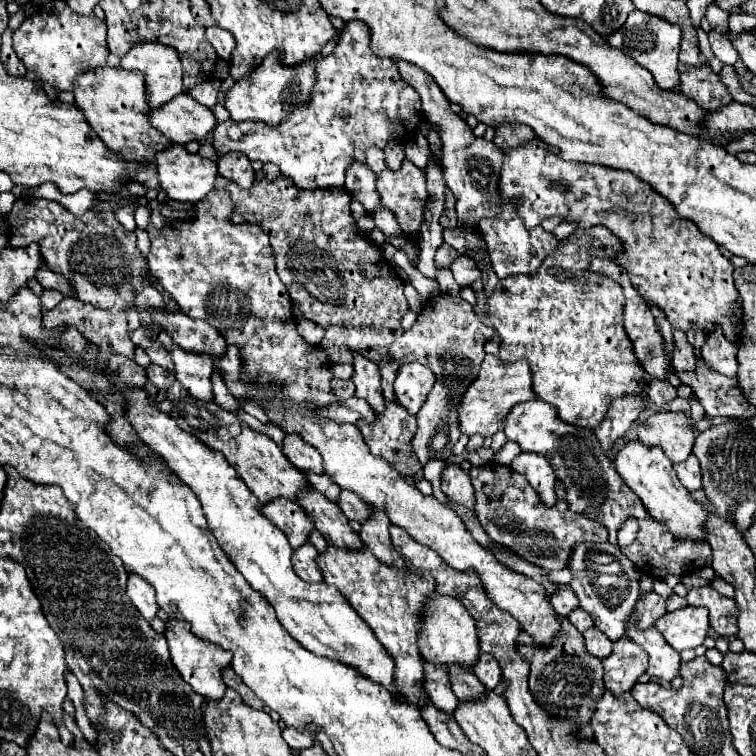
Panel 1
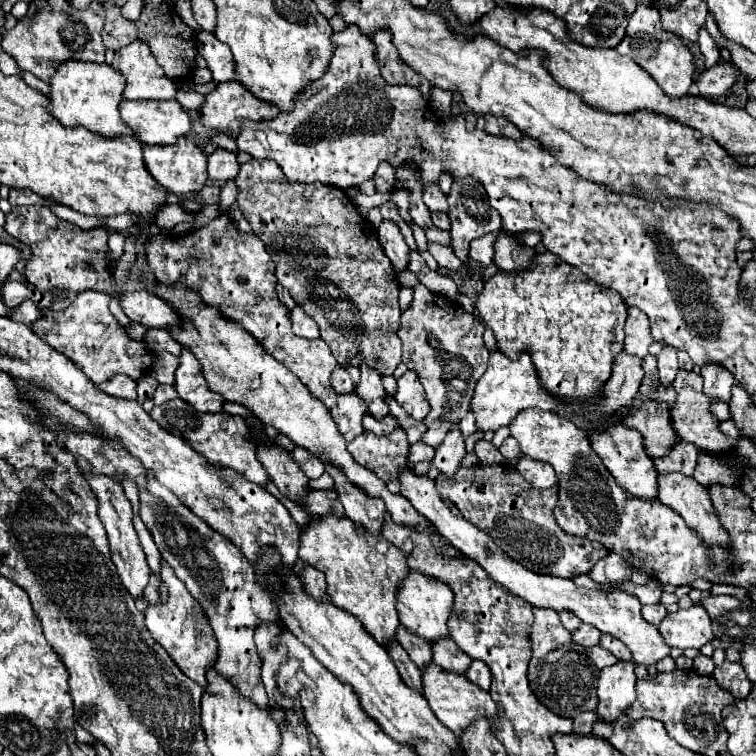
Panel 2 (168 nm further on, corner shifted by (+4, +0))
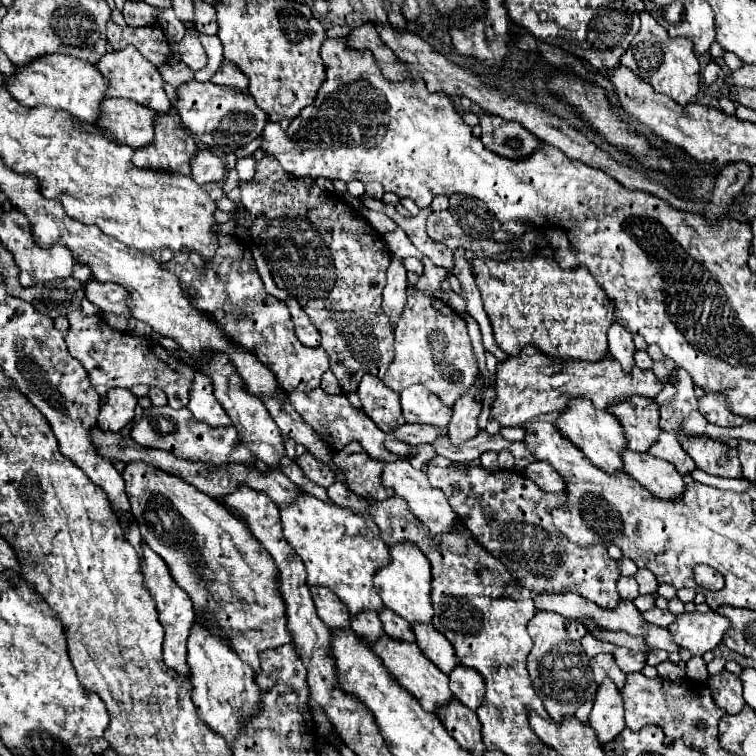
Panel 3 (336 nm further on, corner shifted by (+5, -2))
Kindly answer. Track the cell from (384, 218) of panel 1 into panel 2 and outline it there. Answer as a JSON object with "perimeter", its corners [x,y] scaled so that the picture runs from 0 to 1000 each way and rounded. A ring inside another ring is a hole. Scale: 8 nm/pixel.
{"perimeter":[[[505,291],[505,296],[500,299],[500,317],[508,328],[508,336],[516,341],[519,352],[524,357],[534,357],[537,349],[540,349],[540,325],[534,320],[534,312],[526,302],[524,294],[519,291]]]}

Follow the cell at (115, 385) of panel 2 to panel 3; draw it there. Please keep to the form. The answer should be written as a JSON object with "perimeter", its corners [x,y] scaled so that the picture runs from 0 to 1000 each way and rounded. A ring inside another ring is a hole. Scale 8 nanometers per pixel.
{"perimeter":[[[144,516],[142,524],[134,526],[134,545],[128,553],[128,563],[139,571],[163,569],[179,550],[181,526],[171,516]]]}

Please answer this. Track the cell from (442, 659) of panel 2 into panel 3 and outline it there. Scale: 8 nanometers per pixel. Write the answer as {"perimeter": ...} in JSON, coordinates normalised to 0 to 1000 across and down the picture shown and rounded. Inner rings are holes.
{"perimeter":[[[549,823],[544,825],[544,833],[549,839],[549,852],[557,857],[562,870],[567,870],[583,889],[594,892],[604,881],[604,868],[599,865],[599,854],[594,854],[594,847],[570,825]]]}

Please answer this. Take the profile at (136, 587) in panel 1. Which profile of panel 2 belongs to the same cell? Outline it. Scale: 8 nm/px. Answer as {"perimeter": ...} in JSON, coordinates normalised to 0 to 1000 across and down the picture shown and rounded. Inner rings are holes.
{"perimeter":[[[119,624],[114,627],[122,651],[127,653],[130,661],[130,683],[143,704],[143,714],[146,714],[146,730],[148,730],[148,741],[153,746],[153,754],[159,759],[161,772],[167,775],[167,780],[175,786],[175,791],[185,791],[196,765],[198,765],[198,749],[193,743],[193,733],[183,717],[183,706],[175,696],[175,669],[169,664],[169,659],[164,656],[161,640],[146,630],[119,630]]]}

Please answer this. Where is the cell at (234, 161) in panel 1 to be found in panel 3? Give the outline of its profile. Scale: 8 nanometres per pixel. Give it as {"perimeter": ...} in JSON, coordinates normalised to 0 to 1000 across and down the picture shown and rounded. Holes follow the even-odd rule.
{"perimeter":[[[263,198],[261,206],[253,212],[253,233],[261,243],[292,241],[292,235],[298,233],[292,209],[279,198]]]}

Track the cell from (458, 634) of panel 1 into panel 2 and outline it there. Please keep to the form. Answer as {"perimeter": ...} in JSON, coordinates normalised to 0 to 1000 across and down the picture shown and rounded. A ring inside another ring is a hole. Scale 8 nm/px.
{"perimeter":[[[548,754],[542,757],[542,767],[532,772],[532,783],[526,783],[529,825],[569,852],[595,839],[593,817],[595,817],[598,802],[601,802],[601,783],[590,772],[579,767],[569,767],[566,762],[558,762],[556,757],[548,757]]]}

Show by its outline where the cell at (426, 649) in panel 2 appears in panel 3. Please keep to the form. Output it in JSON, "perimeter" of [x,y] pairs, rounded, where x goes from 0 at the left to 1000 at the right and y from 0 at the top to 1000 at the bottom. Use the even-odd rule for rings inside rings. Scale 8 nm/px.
{"perimeter":[[[509,804],[509,807],[501,807],[501,817],[504,817],[504,825],[507,825],[507,833],[512,841],[520,841],[525,847],[544,847],[549,849],[546,844],[546,836],[541,831],[541,823],[536,823],[528,812],[520,812],[520,807]]]}

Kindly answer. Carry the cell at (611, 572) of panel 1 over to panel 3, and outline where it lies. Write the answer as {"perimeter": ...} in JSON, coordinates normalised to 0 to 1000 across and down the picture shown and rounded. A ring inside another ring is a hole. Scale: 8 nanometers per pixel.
{"perimeter":[[[813,857],[813,876],[816,881],[827,889],[827,892],[835,892],[835,889],[848,889],[851,881],[856,878],[856,868],[853,865],[843,865],[843,862],[835,862],[835,860],[827,860],[827,857]]]}

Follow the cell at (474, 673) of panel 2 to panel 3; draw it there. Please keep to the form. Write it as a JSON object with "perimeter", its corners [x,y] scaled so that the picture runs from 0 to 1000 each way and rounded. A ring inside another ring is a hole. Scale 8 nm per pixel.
{"perimeter":[[[604,881],[597,892],[594,892],[594,913],[599,915],[599,921],[615,931],[623,939],[631,939],[636,934],[636,892],[628,892],[628,886]]]}

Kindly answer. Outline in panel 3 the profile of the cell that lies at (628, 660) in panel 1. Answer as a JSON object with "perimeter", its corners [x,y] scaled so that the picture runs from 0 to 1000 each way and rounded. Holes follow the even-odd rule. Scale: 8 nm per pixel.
{"perimeter":[[[800,899],[787,918],[784,939],[779,944],[779,958],[795,984],[808,981],[827,963],[824,942],[827,939],[821,929],[821,915],[816,913],[816,907],[811,907],[811,902]]]}

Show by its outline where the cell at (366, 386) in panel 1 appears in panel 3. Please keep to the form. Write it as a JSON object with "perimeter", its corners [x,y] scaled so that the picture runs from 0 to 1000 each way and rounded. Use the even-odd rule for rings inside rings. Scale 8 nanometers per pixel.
{"perimeter":[[[483,495],[475,508],[475,529],[480,537],[480,545],[507,569],[520,571],[525,563],[538,561],[530,545],[528,521],[512,513],[501,500]]]}

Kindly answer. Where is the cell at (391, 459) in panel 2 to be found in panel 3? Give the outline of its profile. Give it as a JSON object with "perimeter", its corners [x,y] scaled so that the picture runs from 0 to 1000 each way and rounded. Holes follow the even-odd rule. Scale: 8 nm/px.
{"perimeter":[[[472,585],[446,595],[440,614],[456,627],[456,640],[467,653],[491,661],[512,661],[520,656],[517,648],[504,648],[504,608],[491,608]]]}

